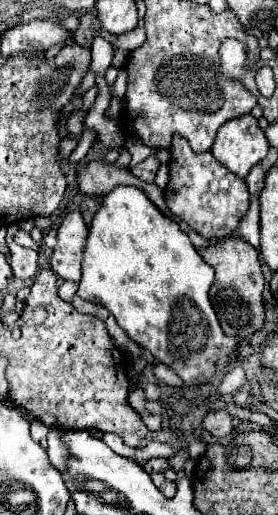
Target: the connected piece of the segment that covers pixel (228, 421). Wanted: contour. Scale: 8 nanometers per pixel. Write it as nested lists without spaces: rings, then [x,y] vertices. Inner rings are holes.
[[[215,409],[205,415],[203,427],[217,439],[231,437],[235,433],[235,417],[227,409]]]

